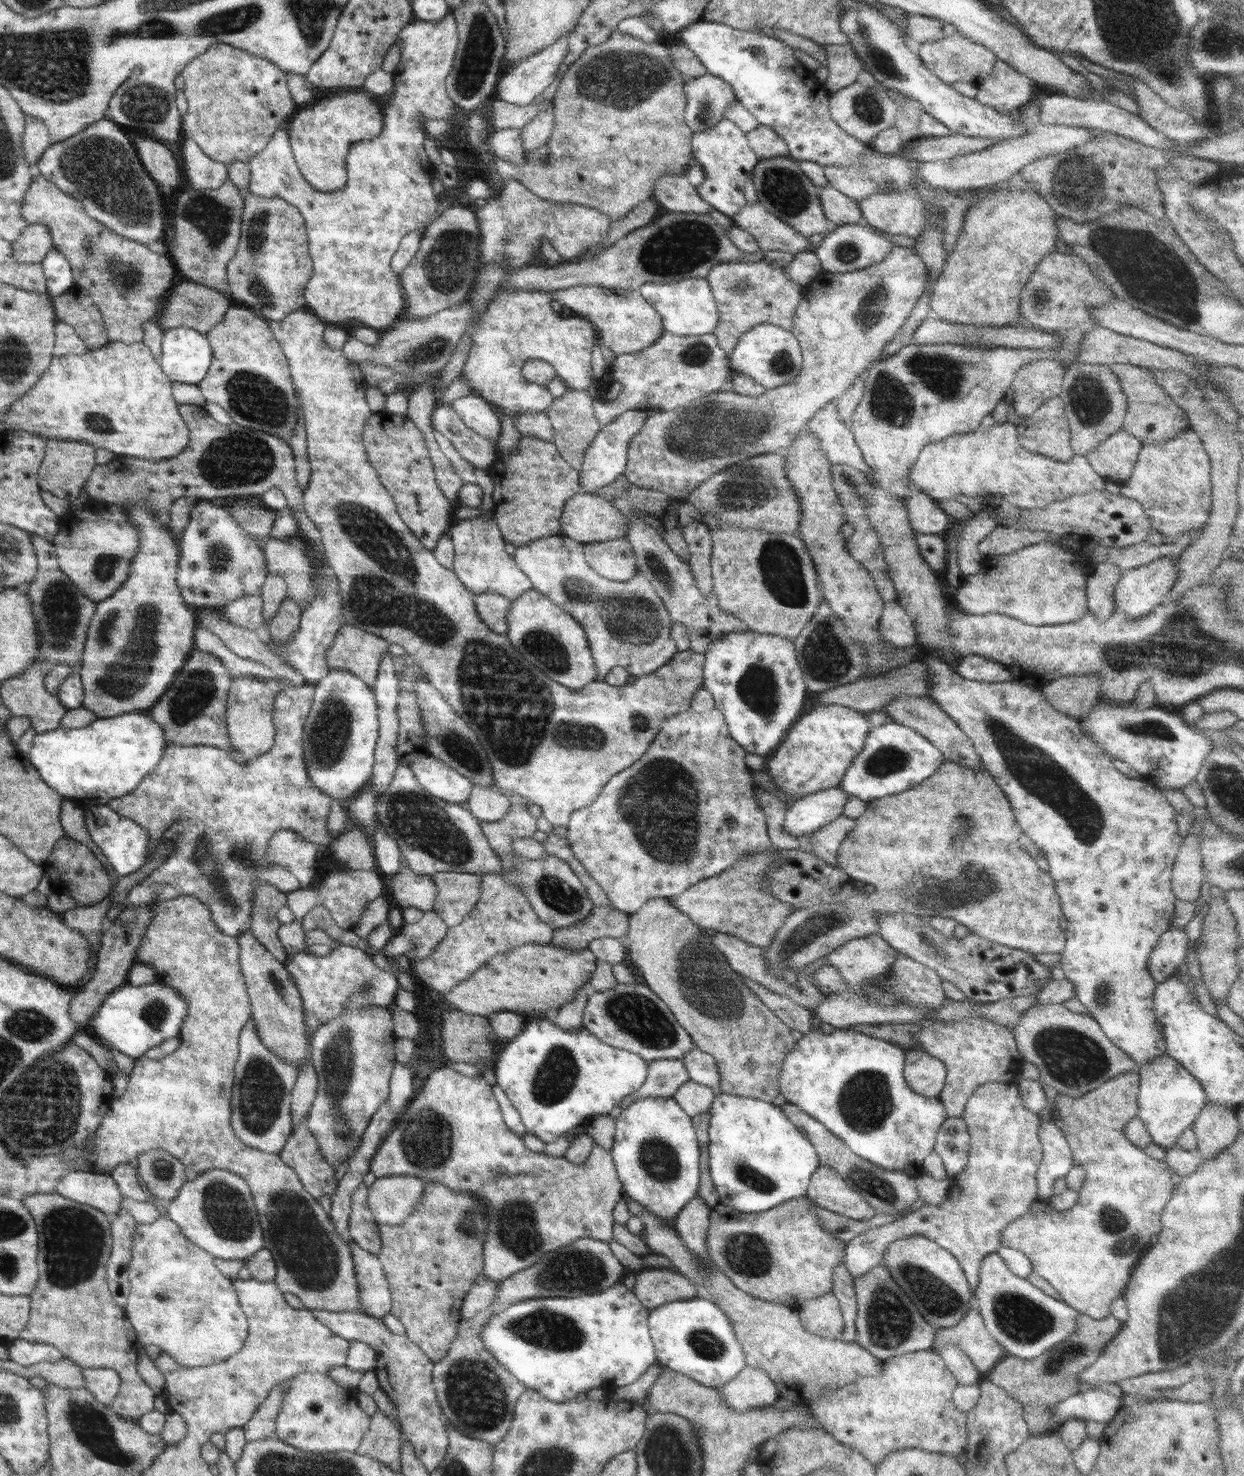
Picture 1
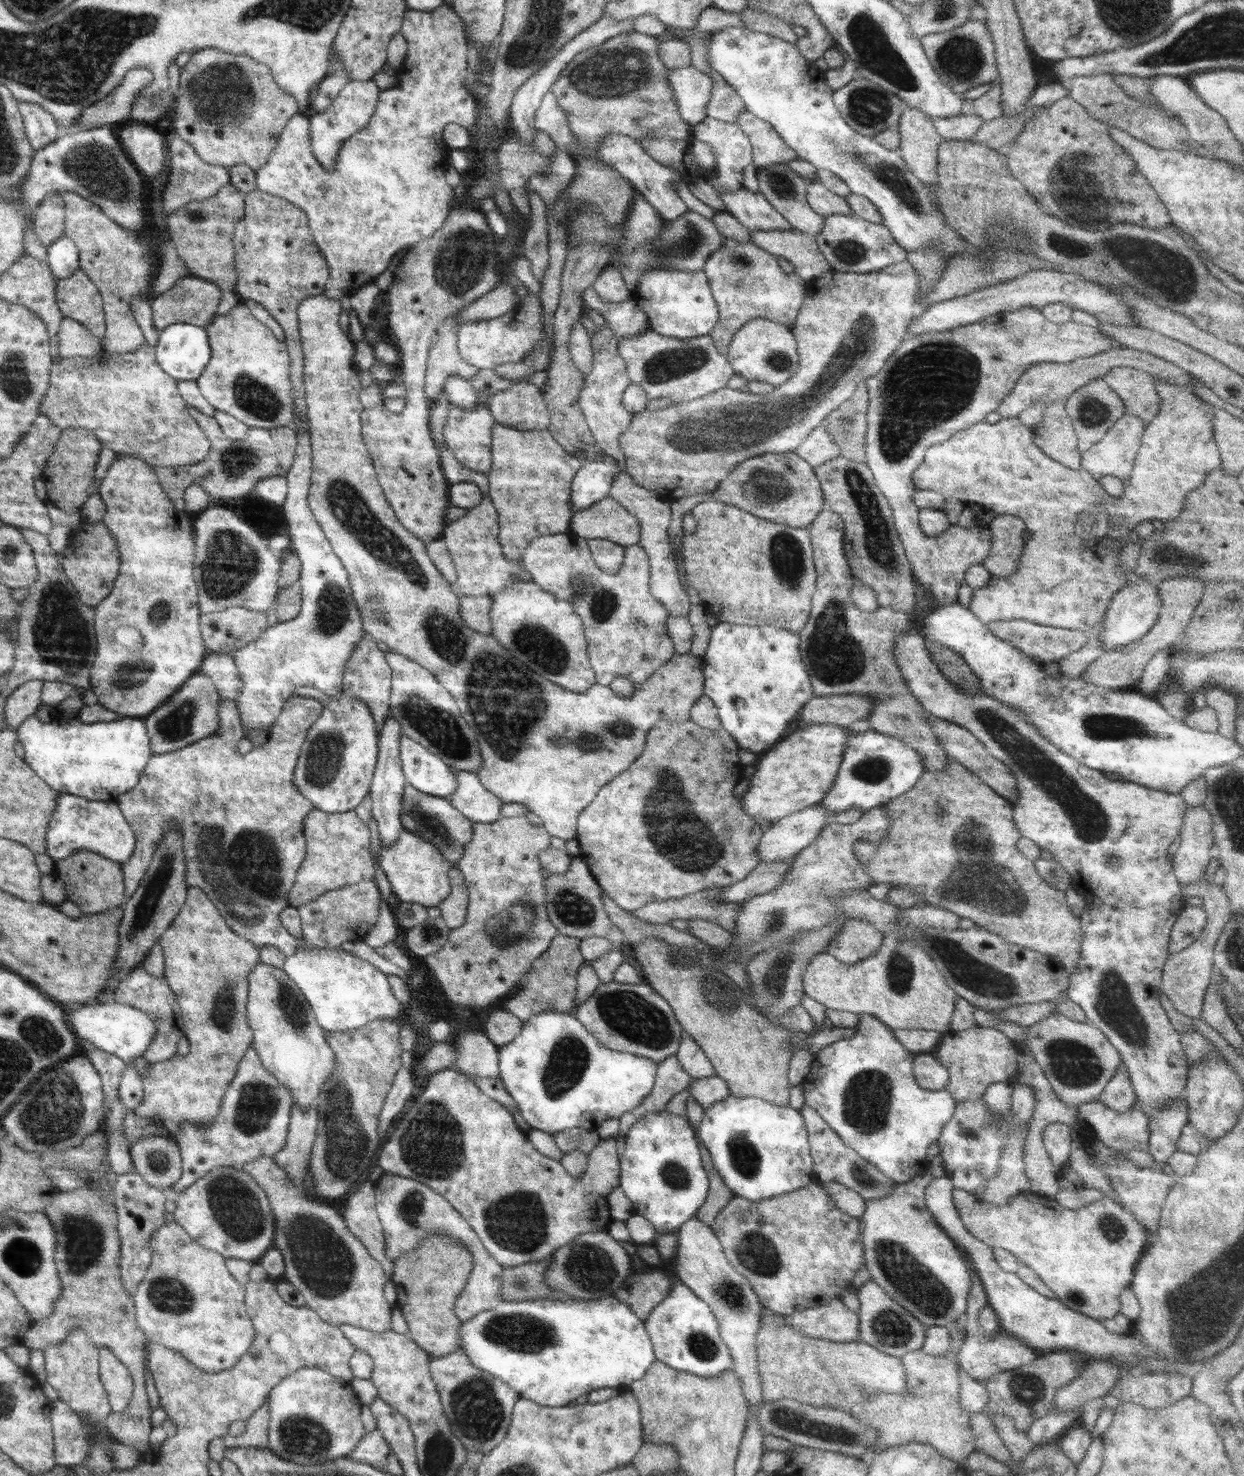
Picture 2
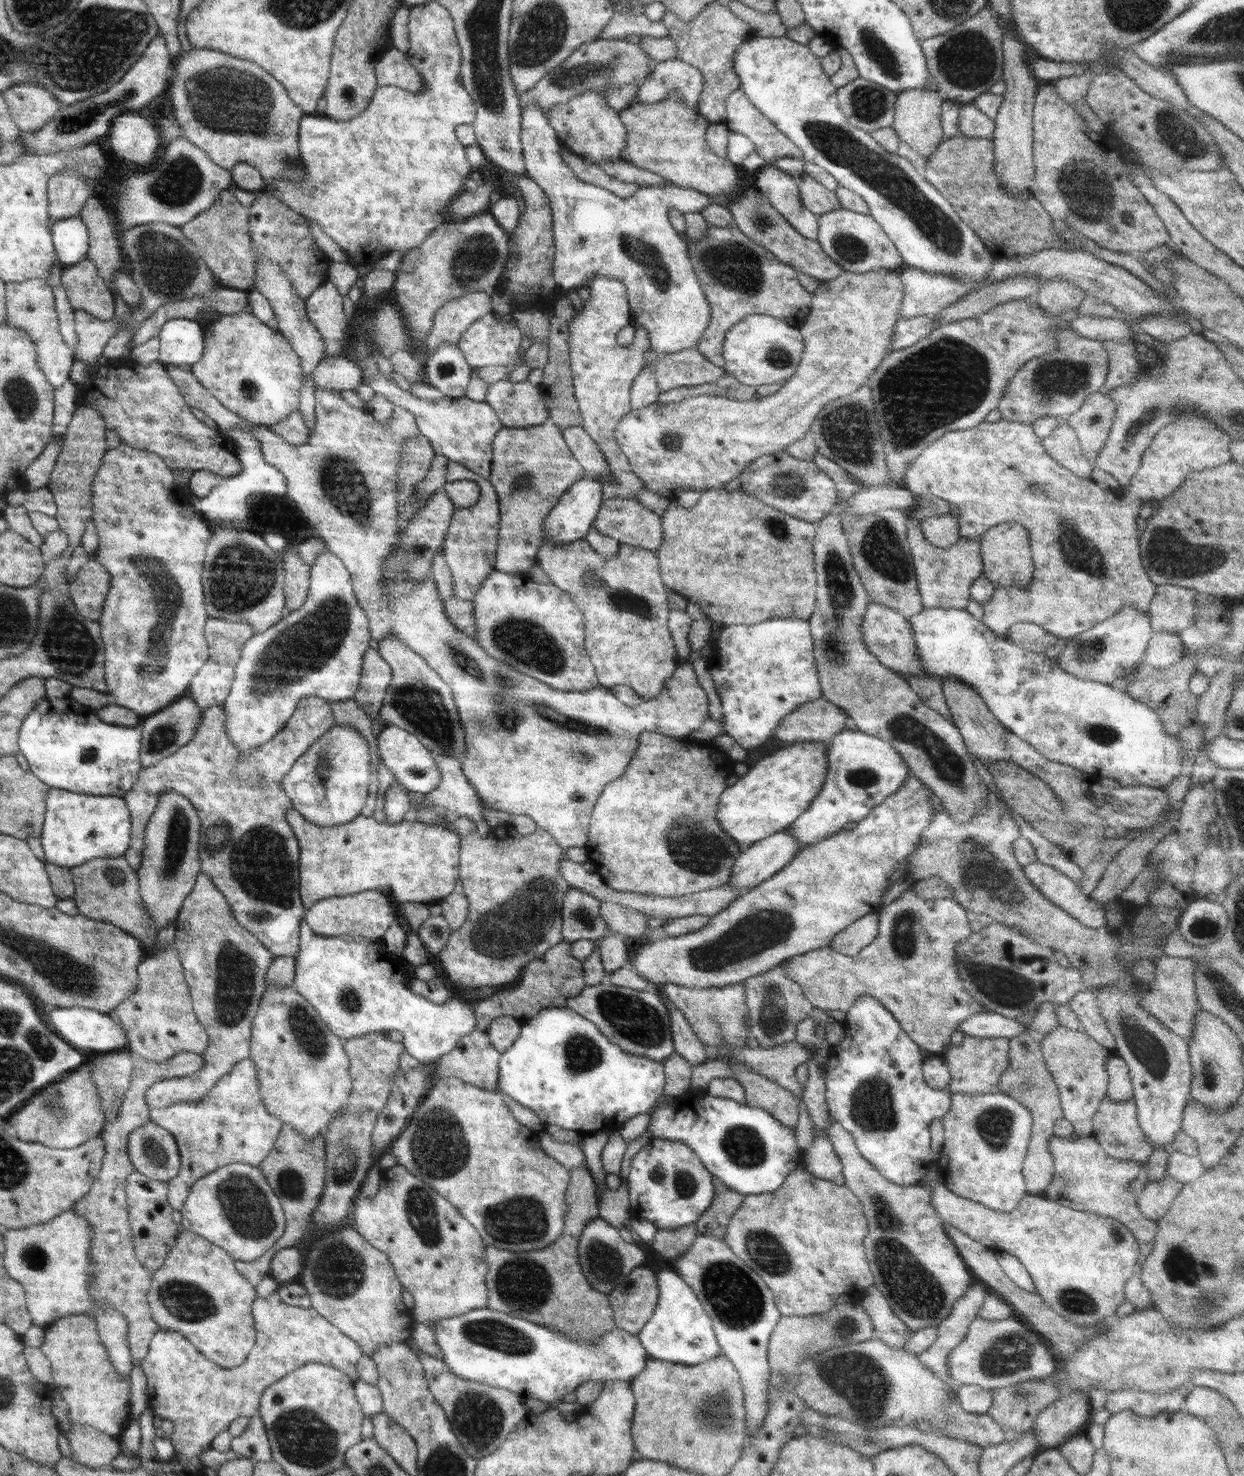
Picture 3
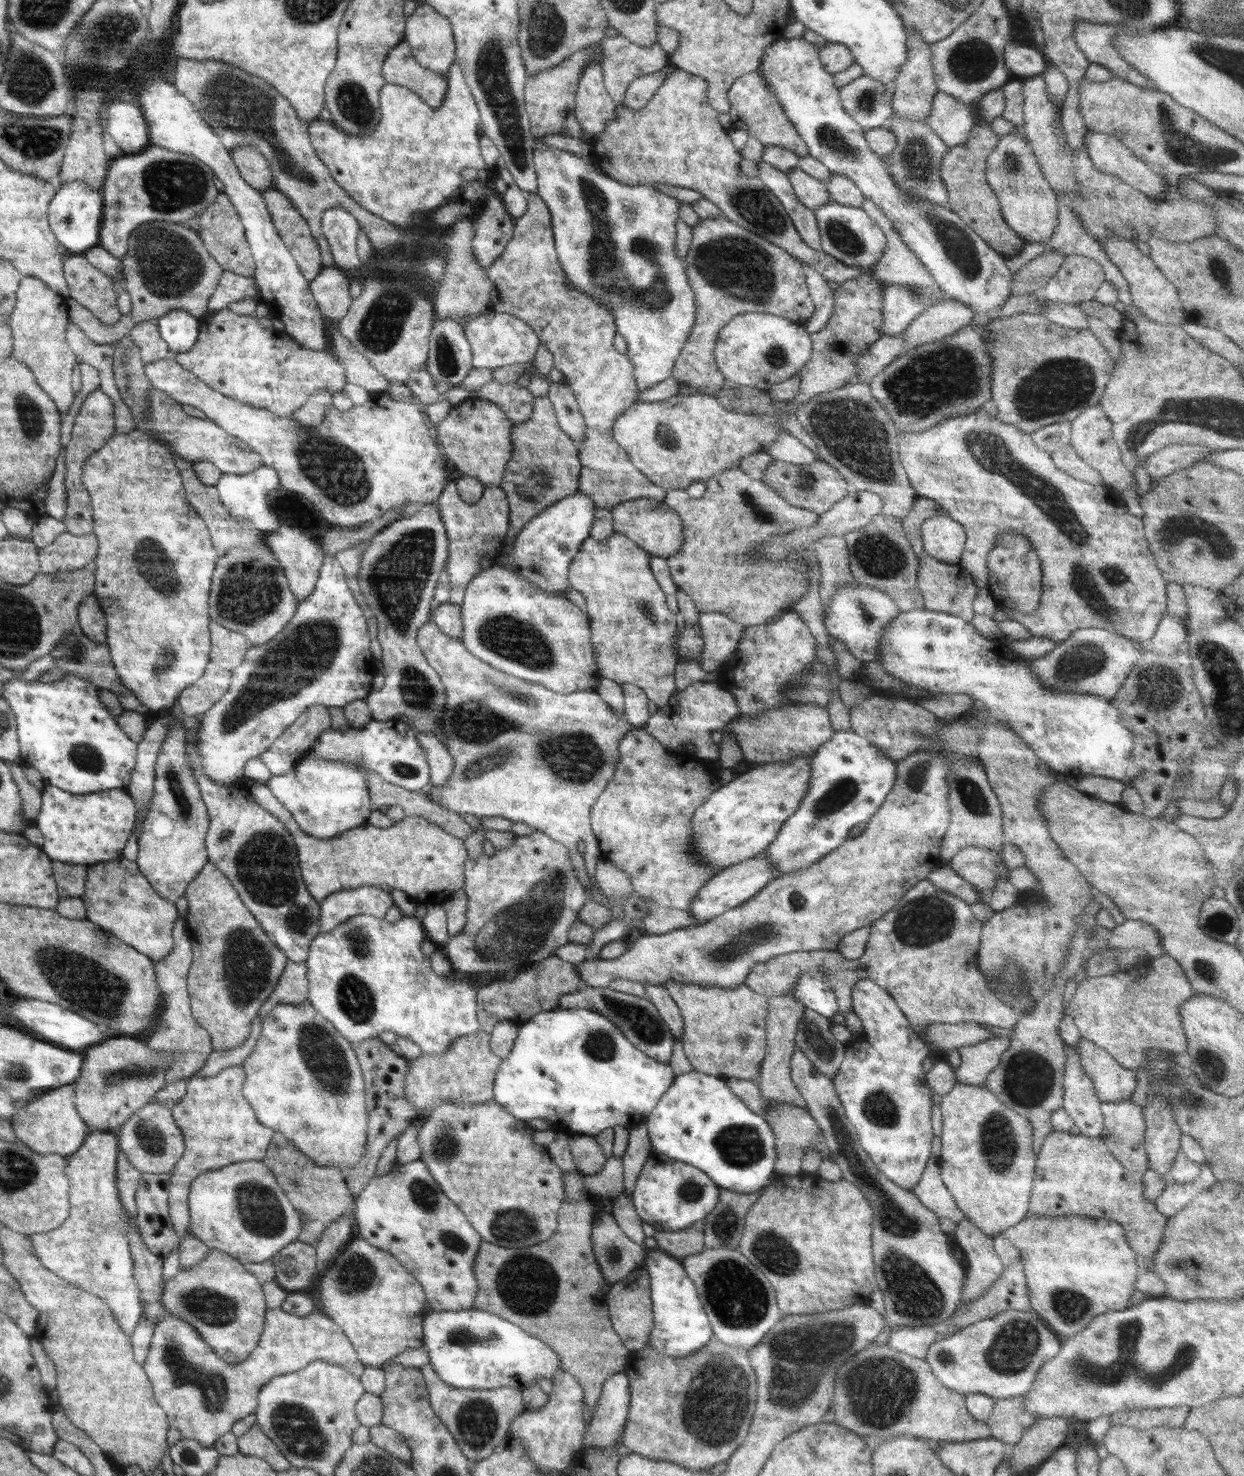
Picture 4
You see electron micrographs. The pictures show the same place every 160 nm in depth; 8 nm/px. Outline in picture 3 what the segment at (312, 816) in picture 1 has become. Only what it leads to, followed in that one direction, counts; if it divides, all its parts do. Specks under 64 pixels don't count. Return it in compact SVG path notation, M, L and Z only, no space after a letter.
M304 697L284 728L272 740L251 750L250 755L244 755L245 752L238 750L227 737L225 722L226 713L222 705L205 708L194 736L184 746L154 766L140 771L138 782L122 796L130 811L132 830L131 841L123 857L136 871L144 850L145 826L158 804L158 797L166 791L181 794L192 803L201 820L200 873L207 874L215 882L228 901L235 919L273 955L296 957L299 953L299 926L307 910L299 893L299 842L285 817L285 812L293 806L281 782L310 745L332 728L334 717L330 705L322 698Z

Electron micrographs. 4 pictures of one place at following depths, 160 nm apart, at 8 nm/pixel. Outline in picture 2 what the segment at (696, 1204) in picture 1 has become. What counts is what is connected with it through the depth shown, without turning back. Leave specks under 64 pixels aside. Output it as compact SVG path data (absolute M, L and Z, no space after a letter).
M693 1217L677 1230L678 1246L674 1256L676 1278L683 1282L712 1310L719 1326L719 1335L730 1349L733 1370L739 1378L742 1394L751 1410L759 1410L763 1403L763 1380L759 1375L757 1334L762 1317L763 1304L752 1283L730 1264L711 1225Z

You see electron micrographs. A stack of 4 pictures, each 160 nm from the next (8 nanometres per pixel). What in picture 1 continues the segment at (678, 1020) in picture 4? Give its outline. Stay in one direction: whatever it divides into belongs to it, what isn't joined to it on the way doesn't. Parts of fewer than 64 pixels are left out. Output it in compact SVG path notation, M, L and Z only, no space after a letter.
M695 1047L694 1050L690 1050L681 1060L684 1062L684 1067L692 1081L709 1086L715 1092L714 1096L720 1094L719 1084L721 1077L714 1057Z

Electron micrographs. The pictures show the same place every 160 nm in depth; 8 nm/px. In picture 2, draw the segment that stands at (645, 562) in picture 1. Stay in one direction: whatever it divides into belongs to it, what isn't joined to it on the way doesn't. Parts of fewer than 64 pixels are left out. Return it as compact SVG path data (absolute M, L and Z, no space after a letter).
M618 471L613 478L609 496L619 502L630 514L633 514L640 523L639 544L648 556L650 562L650 592L658 601L667 608L670 616L688 617L690 610L690 596L680 584L680 574L677 570L677 560L672 552L672 545L666 532L671 517L671 501L658 489L651 491L643 486L638 486L628 474Z

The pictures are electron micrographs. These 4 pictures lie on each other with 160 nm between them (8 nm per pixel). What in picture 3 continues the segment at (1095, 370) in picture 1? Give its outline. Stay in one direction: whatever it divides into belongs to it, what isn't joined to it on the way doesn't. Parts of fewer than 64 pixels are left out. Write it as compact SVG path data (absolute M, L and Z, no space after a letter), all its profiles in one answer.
M1101 390L1086 398L1078 412L1067 418L1077 434L1081 451L1091 464L1096 462L1105 445L1116 411L1115 402Z

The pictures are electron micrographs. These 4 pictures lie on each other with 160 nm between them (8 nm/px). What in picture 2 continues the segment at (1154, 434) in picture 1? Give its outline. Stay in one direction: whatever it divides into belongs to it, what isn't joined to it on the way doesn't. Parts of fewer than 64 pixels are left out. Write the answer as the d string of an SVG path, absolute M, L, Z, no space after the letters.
M1114 367L1105 379L1122 399L1126 414L1140 417L1145 426L1158 414L1161 398L1151 374L1134 367Z

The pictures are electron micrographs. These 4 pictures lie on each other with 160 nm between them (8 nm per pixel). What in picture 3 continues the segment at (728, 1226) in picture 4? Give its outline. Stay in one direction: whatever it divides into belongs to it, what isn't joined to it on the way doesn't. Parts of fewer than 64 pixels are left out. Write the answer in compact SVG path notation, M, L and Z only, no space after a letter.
M712 1177L712 1181L715 1190L712 1204L701 1214L695 1225L699 1234L724 1241L731 1216L738 1210L745 1195L728 1188L716 1177Z

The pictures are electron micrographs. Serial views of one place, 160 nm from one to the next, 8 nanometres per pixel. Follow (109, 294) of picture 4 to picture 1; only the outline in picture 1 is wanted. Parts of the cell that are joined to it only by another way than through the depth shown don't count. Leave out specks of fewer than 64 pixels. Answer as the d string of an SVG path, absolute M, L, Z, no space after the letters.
M72 285L66 292L50 299L58 320L75 328L88 350L109 342L103 316L86 290Z

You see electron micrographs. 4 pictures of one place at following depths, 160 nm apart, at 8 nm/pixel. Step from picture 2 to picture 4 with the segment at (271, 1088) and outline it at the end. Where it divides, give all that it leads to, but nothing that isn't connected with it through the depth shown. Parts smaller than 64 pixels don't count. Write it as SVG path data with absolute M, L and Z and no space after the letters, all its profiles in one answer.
M243 1066L224 1068L214 1077L198 1078L195 1075L186 1081L186 1096L170 1110L185 1142L185 1151L175 1164L169 1186L169 1215L179 1244L191 1234L188 1204L191 1183L207 1170L220 1169L235 1162L261 1161L275 1133L258 1122L254 1109L244 1099L242 1085L246 1076Z

